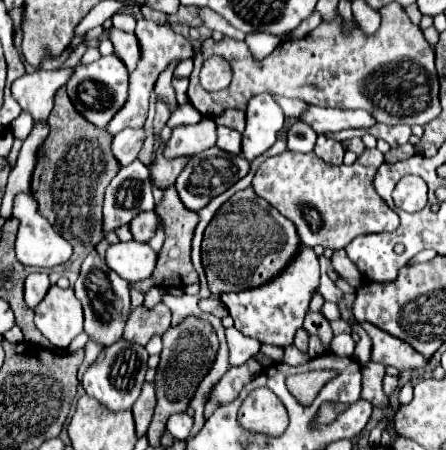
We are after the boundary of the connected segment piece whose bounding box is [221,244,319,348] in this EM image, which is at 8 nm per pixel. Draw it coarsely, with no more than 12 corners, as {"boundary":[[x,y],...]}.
{"boundary":[[299,244],[269,282],[223,292],[235,328],[285,348],[319,288]]}

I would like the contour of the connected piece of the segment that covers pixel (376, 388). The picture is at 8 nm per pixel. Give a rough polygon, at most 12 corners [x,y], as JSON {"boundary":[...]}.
{"boundary":[[377,362],[361,366],[361,396],[375,408],[389,408],[383,392],[385,366]]}

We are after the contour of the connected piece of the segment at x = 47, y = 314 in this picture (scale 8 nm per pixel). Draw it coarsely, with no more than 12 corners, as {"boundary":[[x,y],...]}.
{"boundary":[[51,286],[35,326],[65,350],[83,332],[73,288]]}

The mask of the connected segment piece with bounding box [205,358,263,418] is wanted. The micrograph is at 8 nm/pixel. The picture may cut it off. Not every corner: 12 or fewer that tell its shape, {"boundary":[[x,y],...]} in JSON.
{"boundary":[[257,360],[233,366],[205,408],[209,418],[233,402],[263,368]]}

